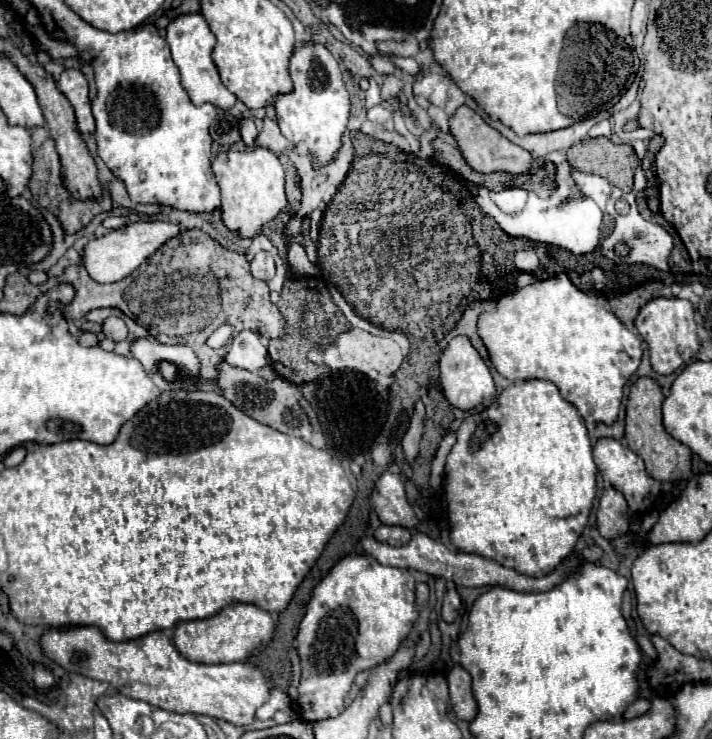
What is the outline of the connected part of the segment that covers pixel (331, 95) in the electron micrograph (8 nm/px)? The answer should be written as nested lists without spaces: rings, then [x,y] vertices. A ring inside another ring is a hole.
[[[310,40],[294,48],[290,58],[290,78],[294,82],[294,90],[274,98],[278,126],[290,142],[304,142],[310,148],[316,166],[328,164],[336,158],[342,146],[342,132],[350,116],[350,96],[342,82],[340,66],[326,46]]]

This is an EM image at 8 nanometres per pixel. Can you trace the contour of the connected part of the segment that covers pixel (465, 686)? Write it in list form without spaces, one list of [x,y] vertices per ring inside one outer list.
[[[454,666],[448,672],[448,688],[450,688],[450,704],[460,720],[472,722],[478,706],[472,696],[472,678],[462,666]]]

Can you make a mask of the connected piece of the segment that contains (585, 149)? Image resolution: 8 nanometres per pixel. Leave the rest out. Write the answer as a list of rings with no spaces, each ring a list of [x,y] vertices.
[[[600,136],[574,144],[566,152],[566,160],[574,170],[598,174],[622,192],[632,190],[638,158],[630,144],[614,144],[610,138]]]

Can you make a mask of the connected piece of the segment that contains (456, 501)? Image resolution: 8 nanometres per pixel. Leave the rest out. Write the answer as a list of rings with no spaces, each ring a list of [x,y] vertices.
[[[548,380],[516,382],[504,388],[486,410],[470,414],[456,432],[456,444],[446,458],[444,486],[450,542],[462,552],[492,558],[522,574],[544,576],[574,550],[596,498],[596,474],[590,438],[578,410],[562,400]]]

